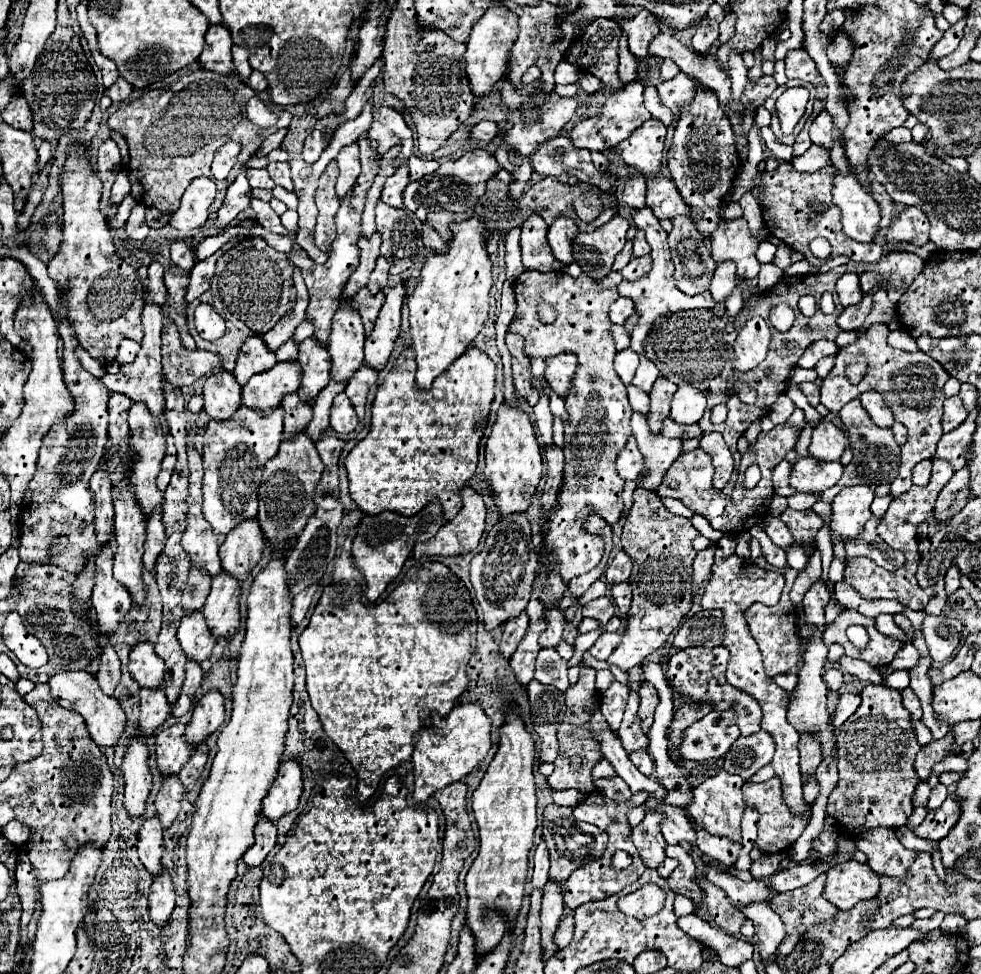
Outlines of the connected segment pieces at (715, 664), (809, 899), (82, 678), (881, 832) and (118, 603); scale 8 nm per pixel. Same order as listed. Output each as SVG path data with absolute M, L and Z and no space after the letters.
M687 648L669 658L667 664L667 682L677 696L687 702L713 702L713 710L737 710L737 726L741 734L755 734L761 728L761 706L749 698L749 694L741 694L733 690L729 682L725 682L725 666L729 664L729 650L721 648Z
M821 874L807 886L775 894L773 900L769 902L771 908L781 916L787 930L783 944L777 950L779 956L791 954L791 950L797 946L805 930L811 930L813 926L823 924L825 920L837 916L839 908L823 898L823 884L825 884L825 874Z
M81 670L81 672L57 672L49 680L49 686L51 686L51 696L55 698L55 702L59 706L63 706L67 710L75 710L85 718L87 730L97 746L113 746L117 742L117 738L121 736L121 732L125 728L125 712L123 712L121 704L117 702L117 698L107 696L101 690L101 686L93 674L89 674L85 670Z
M873 828L857 838L857 848L867 854L869 866L875 872L903 878L917 852L899 844L891 828Z
M115 540L105 542L101 552L95 558L95 586L91 594L93 610L97 614L97 624L101 634L111 634L127 610L133 606L133 600L129 598L129 590L121 586L111 574L113 568L113 550L115 550Z

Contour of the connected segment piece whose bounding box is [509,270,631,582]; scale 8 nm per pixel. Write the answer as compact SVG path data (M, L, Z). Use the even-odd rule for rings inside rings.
M533 270L523 272L515 282L517 314L509 328L525 338L525 354L529 354L529 358L547 360L561 352L573 352L578 358L577 371L565 401L571 418L571 424L565 426L565 484L559 494L559 510L549 518L549 532L545 538L547 552L551 560L559 562L559 572L565 582L595 568L603 556L603 540L581 528L587 514L599 514L613 524L623 512L623 480L617 474L615 460L631 438L631 406L625 384L613 368L617 350L609 334L611 320L607 310L617 296L617 288L601 288L587 274L571 278L567 272L543 274ZM541 302L555 308L555 322L545 324L539 320L537 306Z

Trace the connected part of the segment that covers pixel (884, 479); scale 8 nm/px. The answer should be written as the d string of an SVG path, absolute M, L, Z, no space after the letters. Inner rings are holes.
M851 400L847 402L841 412L841 422L847 428L849 440L851 440L851 448L853 448L853 460L849 466L845 466L843 478L839 480L837 488L849 488L855 484L867 484L867 486L879 486L879 484L889 484L899 470L899 458L901 458L901 448L899 444L893 440L893 432L889 428L877 428L867 412L863 410L859 400Z

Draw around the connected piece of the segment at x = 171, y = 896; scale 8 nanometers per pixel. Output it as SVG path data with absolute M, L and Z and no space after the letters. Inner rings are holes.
M163 868L161 874L153 876L149 892L149 916L153 918L153 922L163 926L169 920L173 908L175 908L175 888L169 870Z

